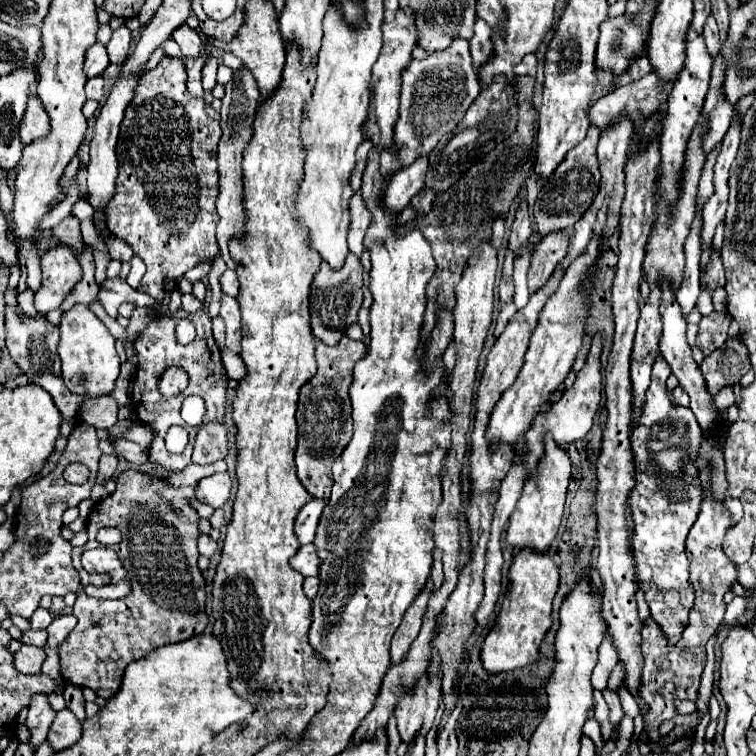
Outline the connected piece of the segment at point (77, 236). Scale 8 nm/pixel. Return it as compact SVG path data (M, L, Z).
M69 215L67 219L63 219L55 229L53 233L59 237L61 243L69 245L69 247L75 247L75 249L81 249L81 231L79 231L79 219Z

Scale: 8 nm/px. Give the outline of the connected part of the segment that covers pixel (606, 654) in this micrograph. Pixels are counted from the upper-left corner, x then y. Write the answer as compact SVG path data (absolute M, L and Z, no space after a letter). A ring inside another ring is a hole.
M605 637L605 641L599 647L599 659L597 659L597 665L593 671L593 687L595 689L607 687L609 673L613 671L615 665L617 665L617 649L611 645L609 637Z

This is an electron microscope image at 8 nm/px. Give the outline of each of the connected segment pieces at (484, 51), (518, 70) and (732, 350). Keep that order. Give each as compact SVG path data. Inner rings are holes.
M483 19L475 21L475 35L471 37L469 45L471 45L471 55L473 55L473 65L475 67L483 65L491 57L491 51L493 51L491 27Z
M531 53L525 56L525 59L515 65L515 75L535 75L537 69L537 58Z
M727 339L725 345L703 359L701 371L707 387L717 395L723 387L739 383L739 379L751 369L749 351L741 339Z

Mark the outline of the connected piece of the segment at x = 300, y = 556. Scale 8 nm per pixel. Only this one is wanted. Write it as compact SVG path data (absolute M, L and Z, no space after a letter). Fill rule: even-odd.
M303 545L299 547L297 555L289 559L289 565L299 571L301 575L309 577L309 575L317 575L317 569L319 569L319 557L317 557L317 551L313 545Z

